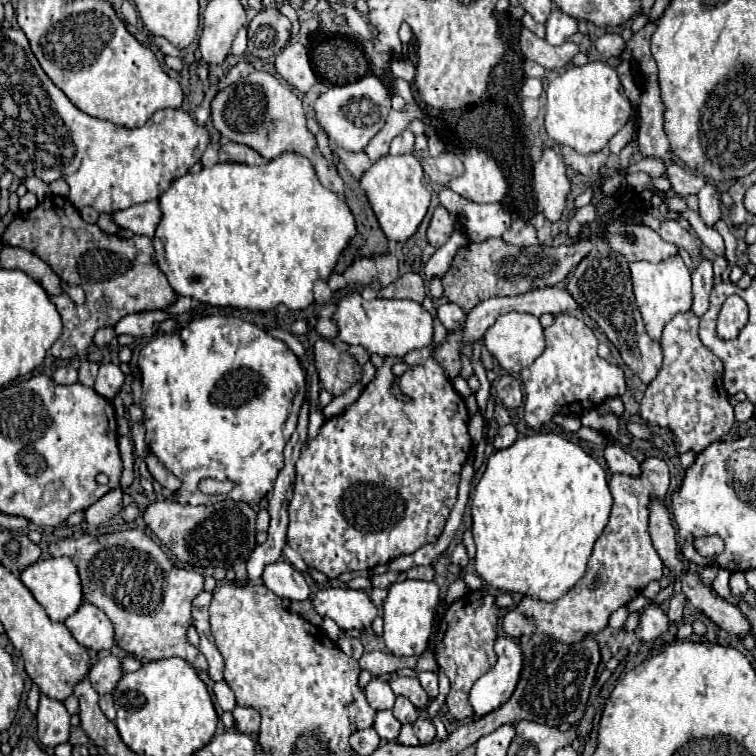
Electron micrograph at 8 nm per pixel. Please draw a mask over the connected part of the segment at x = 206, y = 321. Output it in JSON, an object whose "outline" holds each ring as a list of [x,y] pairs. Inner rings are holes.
{"outline":[[[205,316],[205,318],[195,318],[191,320],[179,334],[161,334],[157,338],[152,338],[149,344],[145,344],[139,352],[139,370],[141,370],[141,384],[143,384],[143,426],[147,430],[147,444],[149,450],[157,456],[157,460],[181,480],[181,490],[175,494],[177,502],[181,504],[215,504],[219,500],[241,500],[241,502],[259,502],[265,498],[275,484],[275,478],[281,470],[283,464],[283,448],[293,434],[291,428],[285,428],[285,422],[289,418],[289,406],[299,390],[303,390],[301,384],[305,384],[305,372],[299,364],[299,358],[287,348],[285,342],[271,338],[263,328],[249,324],[245,320],[233,318],[233,316]],[[201,478],[215,478],[215,480],[231,480],[237,486],[229,494],[217,494],[217,496],[207,496],[199,492],[197,484]]]}

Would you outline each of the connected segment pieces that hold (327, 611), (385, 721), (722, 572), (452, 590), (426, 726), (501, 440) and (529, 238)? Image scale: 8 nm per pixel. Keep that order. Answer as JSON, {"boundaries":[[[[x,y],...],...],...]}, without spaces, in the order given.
{"boundaries":[[[[323,588],[315,594],[313,606],[321,616],[333,618],[343,630],[369,628],[379,614],[365,590]]],[[[383,710],[383,712],[377,712],[377,718],[375,718],[373,728],[381,736],[381,740],[389,740],[391,742],[391,740],[395,740],[399,736],[401,722],[393,716],[391,710]]],[[[719,568],[717,578],[715,578],[715,582],[713,582],[713,590],[715,590],[721,598],[725,598],[725,600],[731,600],[731,592],[729,592],[729,576],[731,576],[729,570]]],[[[459,578],[454,583],[452,583],[447,591],[447,596],[445,598],[446,603],[451,605],[453,602],[463,598],[468,593],[468,588],[463,579]]],[[[417,720],[413,724],[415,728],[415,736],[419,738],[421,744],[431,744],[435,740],[435,726],[431,720]]],[[[507,424],[507,426],[501,426],[493,438],[493,446],[497,450],[503,450],[503,448],[509,448],[513,442],[517,440],[517,430],[513,424]]],[[[517,216],[511,222],[507,232],[503,234],[503,240],[509,242],[509,244],[515,244],[515,246],[533,246],[533,244],[539,244],[535,226],[529,224],[527,220],[523,220],[521,216]]]]}

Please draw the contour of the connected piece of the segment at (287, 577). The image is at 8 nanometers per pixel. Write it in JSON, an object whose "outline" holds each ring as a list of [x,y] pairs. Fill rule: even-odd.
{"outline":[[[277,560],[275,564],[269,564],[265,568],[263,584],[281,598],[301,602],[301,600],[307,600],[311,596],[311,588],[305,582],[303,574],[285,560]]]}

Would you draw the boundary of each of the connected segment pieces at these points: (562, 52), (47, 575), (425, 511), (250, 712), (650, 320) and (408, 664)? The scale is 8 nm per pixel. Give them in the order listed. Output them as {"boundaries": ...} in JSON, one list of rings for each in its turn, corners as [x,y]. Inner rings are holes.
{"boundaries":[[[[527,28],[521,30],[519,46],[521,46],[521,52],[525,54],[525,58],[541,64],[547,70],[567,66],[573,60],[573,56],[579,52],[579,46],[573,40],[567,40],[567,42],[563,42],[559,46],[551,46],[547,40],[537,38]]],[[[67,556],[47,558],[31,564],[21,572],[21,582],[33,594],[33,598],[45,608],[47,616],[55,622],[63,622],[71,614],[75,614],[77,608],[81,606],[81,580],[75,564]]],[[[427,346],[403,356],[407,372],[399,378],[399,386],[407,396],[407,402],[397,400],[389,390],[395,380],[391,368],[397,358],[385,358],[359,400],[341,416],[325,420],[317,438],[309,440],[301,450],[295,466],[295,490],[289,502],[287,544],[301,552],[309,568],[321,570],[327,578],[337,578],[343,572],[371,570],[397,556],[413,554],[421,546],[435,542],[445,528],[449,512],[457,500],[459,474],[471,448],[467,432],[469,412],[465,400],[455,392],[431,352],[433,346]]],[[[235,706],[233,716],[235,716],[235,728],[239,732],[259,732],[259,720],[261,720],[261,716],[253,708]]],[[[673,256],[665,262],[631,262],[631,282],[633,292],[637,300],[637,308],[641,312],[641,318],[645,322],[645,330],[653,340],[661,340],[663,326],[673,320],[675,314],[687,312],[693,304],[693,292],[691,292],[691,274],[689,268],[683,264],[681,256]]],[[[363,652],[359,658],[361,670],[371,672],[375,678],[393,674],[401,668],[415,668],[417,656],[393,656],[389,652]]]]}

